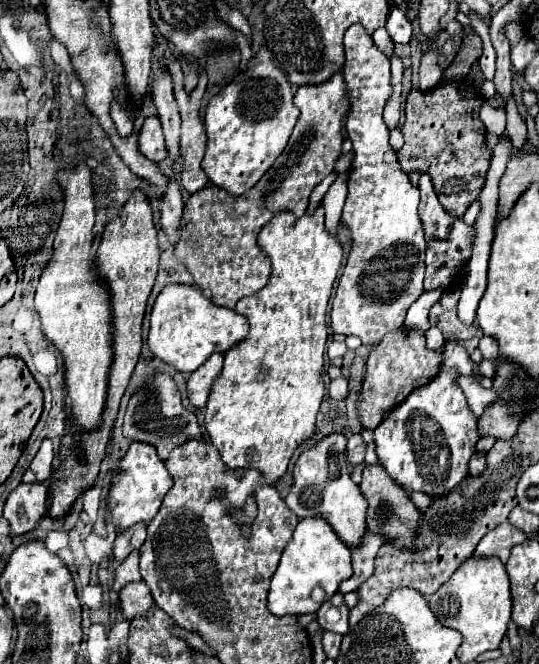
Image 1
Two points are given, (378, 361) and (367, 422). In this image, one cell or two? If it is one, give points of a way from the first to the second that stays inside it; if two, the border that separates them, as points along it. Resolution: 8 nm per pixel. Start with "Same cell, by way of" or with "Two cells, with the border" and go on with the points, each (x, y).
Same cell, by way of (376, 393)

